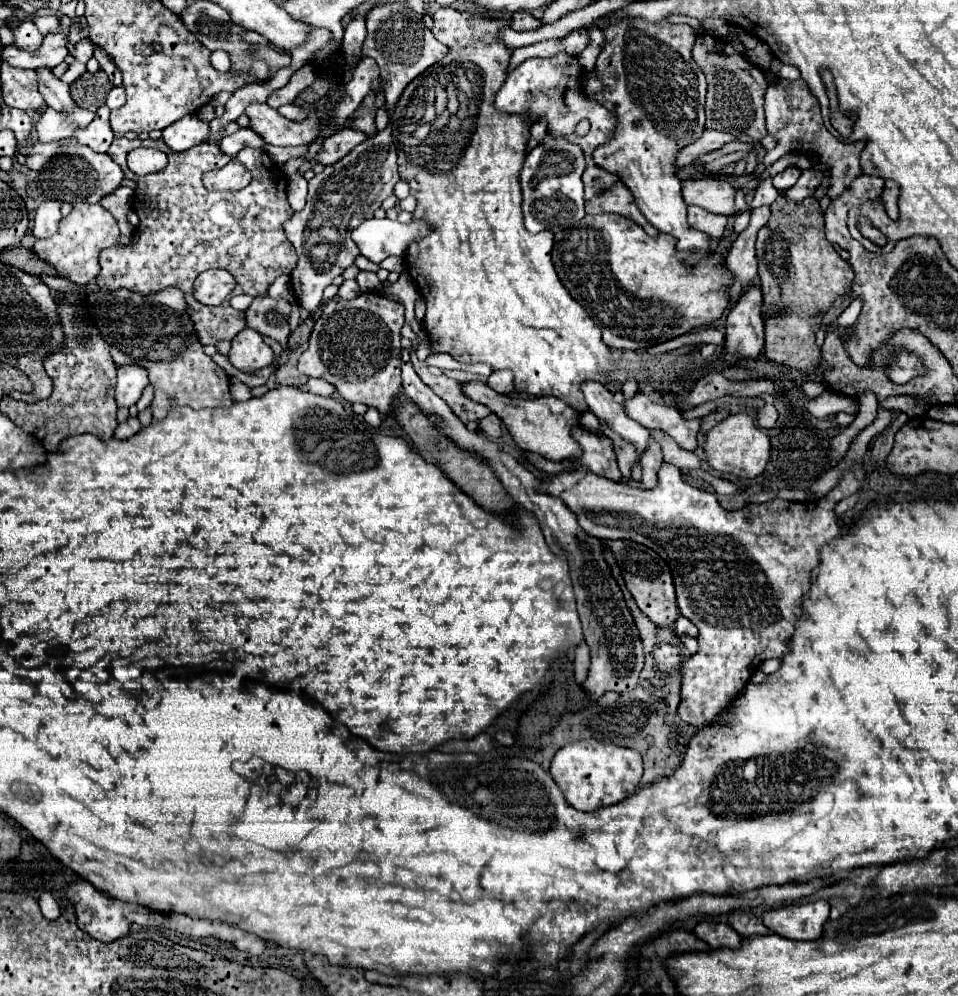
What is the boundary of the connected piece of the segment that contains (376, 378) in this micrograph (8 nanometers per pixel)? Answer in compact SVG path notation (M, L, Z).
M368 291L358 297L346 301L342 297L330 299L322 315L316 319L308 349L298 359L298 371L308 377L318 377L336 387L336 391L350 403L364 403L368 407L376 407L380 413L392 413L398 399L402 399L400 391L400 329L404 325L404 305L398 301L386 299L382 293Z

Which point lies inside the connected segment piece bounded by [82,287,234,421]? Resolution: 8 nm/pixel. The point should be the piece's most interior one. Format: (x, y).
(154, 331)

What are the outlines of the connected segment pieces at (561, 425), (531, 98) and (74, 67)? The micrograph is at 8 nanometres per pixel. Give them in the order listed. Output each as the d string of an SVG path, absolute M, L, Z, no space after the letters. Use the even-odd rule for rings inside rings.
M470 381L462 385L462 391L466 391L468 397L474 401L490 407L510 429L514 441L526 449L534 451L550 461L564 461L564 459L574 459L580 457L584 451L578 445L578 441L572 437L572 429L578 425L578 415L560 399L556 397L540 397L540 399L528 399L522 395L500 395L496 397L496 391L492 391L486 383L482 381Z
M558 53L546 59L544 57L526 59L508 75L508 79L504 81L504 85L500 87L496 95L494 107L508 115L524 115L522 119L526 119L530 125L538 121L546 121L548 123L546 129L554 139L566 139L582 147L584 157L592 159L592 153L596 151L596 147L608 143L614 137L618 119L604 105L600 105L598 101L592 101L582 91L582 83L584 83L584 69L578 63L578 57L574 55ZM580 119L590 121L590 133L582 139L576 139L574 127Z
M74 61L74 63L68 67L68 71L62 75L62 81L64 81L64 83L72 83L74 79L78 79L78 77L84 75L84 73L86 73L86 65Z

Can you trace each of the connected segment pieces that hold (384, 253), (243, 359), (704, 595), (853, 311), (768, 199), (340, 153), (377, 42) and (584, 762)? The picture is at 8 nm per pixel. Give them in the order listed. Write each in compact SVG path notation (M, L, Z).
M368 219L352 231L352 239L360 247L360 253L374 263L384 261L390 255L404 257L410 243L418 237L430 235L432 225L424 219L412 219L408 223L392 219Z
M246 327L232 339L232 349L228 353L230 363L242 373L254 373L272 363L274 353L264 343L262 335Z
M663 463L658 471L658 484L654 489L640 489L640 487L630 487L628 483L624 481L608 481L600 475L594 475L586 469L578 469L578 471L570 471L570 473L562 473L562 475L556 475L548 481L542 481L544 483L544 491L548 491L550 495L556 495L560 497L570 511L574 511L580 519L580 527L592 535L596 535L598 539L630 539L630 541L636 541L636 543L644 543L646 547L654 549L668 565L670 565L670 571L672 571L672 577L674 577L674 587L676 587L676 597L678 597L678 607L680 607L680 613L684 617L688 617L700 631L698 635L698 643L700 643L700 649L696 655L692 655L684 667L682 667L682 699L680 699L680 707L678 707L678 713L682 717L682 721L694 725L694 727L704 727L712 721L716 721L730 705L732 701L744 691L746 683L750 681L752 673L760 667L762 661L766 659L772 659L772 657L782 657L786 655L788 651L788 643L796 631L796 623L800 621L802 617L802 597L810 591L810 585L812 585L812 567L816 565L808 565L806 569L806 563L820 563L820 551L822 547L826 547L830 541L838 539L840 537L840 519L838 515L834 513L834 507L840 499L856 493L860 487L862 487L862 481L864 481L864 465L852 469L852 471L846 471L842 481L828 493L824 495L820 501L808 501L808 503L790 503L790 501L784 501L784 499L772 499L772 501L766 501L766 503L760 503L760 505L746 505L744 509L740 511L726 511L724 507L718 505L718 499L714 493L708 493L708 491L700 491L692 485L688 485L686 481L682 481L680 477L680 471L668 463Z
M858 297L844 310L844 312L835 320L837 326L848 327L853 325L861 313L862 300Z
M766 179L758 185L756 193L754 193L754 201L752 201L752 207L760 207L760 205L772 205L778 197L778 191L772 187L772 181Z
M344 127L340 131L336 131L334 135L330 135L324 145L322 151L318 153L318 161L324 165L332 165L336 161L340 161L344 155L348 155L356 145L360 145L368 135L362 131L356 131L352 127Z
M390 3L372 9L366 19L366 27L368 37L364 41L362 55L372 57L378 63L380 81L386 97L386 111L390 111L396 107L400 95L404 93L404 87L420 73L424 73L430 65L438 63L448 53L448 47L434 39L430 29L424 27L422 15L408 9L406 3Z
M596 739L576 741L556 751L550 773L572 807L580 811L596 811L614 805L636 791L642 777L642 757L638 751L614 743L600 743Z

